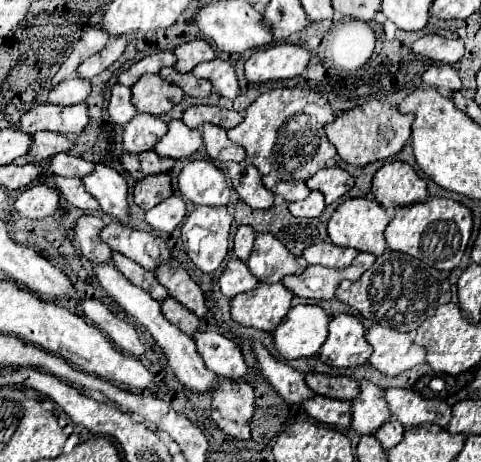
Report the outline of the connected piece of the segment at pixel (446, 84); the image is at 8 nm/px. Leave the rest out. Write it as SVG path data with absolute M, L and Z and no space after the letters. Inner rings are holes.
M442 64L442 66L430 66L424 76L422 76L424 84L432 86L432 88L442 88L442 90L450 90L450 92L456 92L462 88L462 82L456 74L456 70L448 64Z

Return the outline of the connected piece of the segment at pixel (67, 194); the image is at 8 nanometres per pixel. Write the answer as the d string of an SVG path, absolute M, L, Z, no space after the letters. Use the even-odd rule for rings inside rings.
M56 176L54 184L56 184L56 190L68 200L68 204L72 204L80 210L90 210L90 212L96 212L100 208L98 202L84 190L84 184L82 184L80 178L60 178L60 176Z

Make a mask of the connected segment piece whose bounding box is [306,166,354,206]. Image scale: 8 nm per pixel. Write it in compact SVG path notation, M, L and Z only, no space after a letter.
M334 166L318 170L314 176L306 180L306 184L310 186L310 190L322 192L326 198L326 206L330 206L334 200L344 196L354 186L354 178L346 170Z

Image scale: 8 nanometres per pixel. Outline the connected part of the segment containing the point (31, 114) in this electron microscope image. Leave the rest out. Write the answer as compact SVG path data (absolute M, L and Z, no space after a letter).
M84 102L72 106L40 104L20 118L20 130L24 130L26 134L36 134L40 130L60 134L80 134L88 126L88 122L90 114Z

